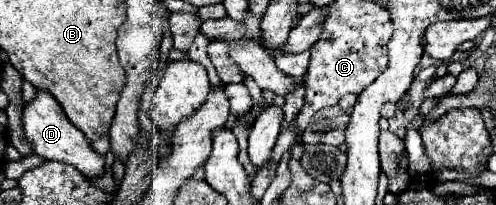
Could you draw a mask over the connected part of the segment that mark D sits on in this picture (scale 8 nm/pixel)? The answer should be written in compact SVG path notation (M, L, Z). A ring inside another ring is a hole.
M36 90L36 96L24 104L22 110L22 130L32 150L44 160L58 160L78 168L86 178L100 176L104 172L104 158L92 150L86 136L66 118L60 104L46 90Z

